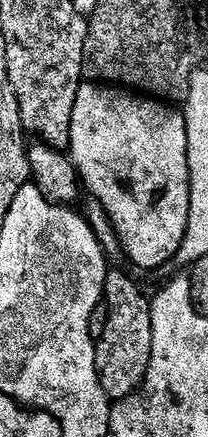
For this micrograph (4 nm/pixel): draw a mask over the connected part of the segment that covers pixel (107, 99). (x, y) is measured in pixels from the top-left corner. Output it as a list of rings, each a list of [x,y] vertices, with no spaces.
[[[84,83],[76,91],[76,103],[72,107],[72,135],[68,156],[78,169],[81,184],[91,189],[93,200],[102,204],[104,211],[110,216],[122,252],[134,265],[142,269],[158,269],[177,258],[180,247],[184,243],[184,235],[190,222],[190,168],[188,167],[188,135],[186,134],[186,115],[181,108],[145,95],[139,95],[131,90],[107,85],[105,83]]]

